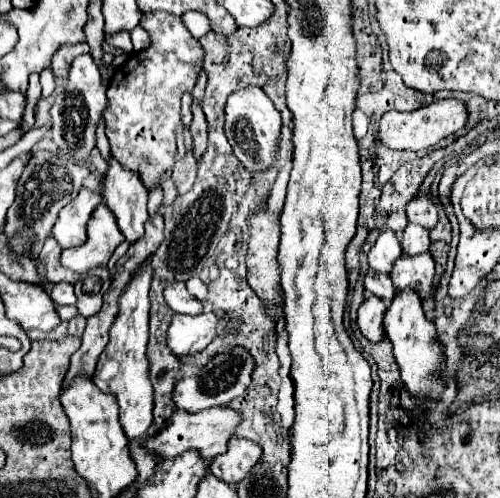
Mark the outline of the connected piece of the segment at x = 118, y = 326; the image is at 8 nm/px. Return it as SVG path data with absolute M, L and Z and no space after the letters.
M152 265L138 267L126 293L120 299L118 317L110 329L110 341L102 351L96 373L92 377L94 385L100 391L106 391L116 397L120 407L120 425L128 439L140 439L146 435L152 425L152 383L148 379L148 363L146 363L146 343L148 343L148 289L152 281Z

